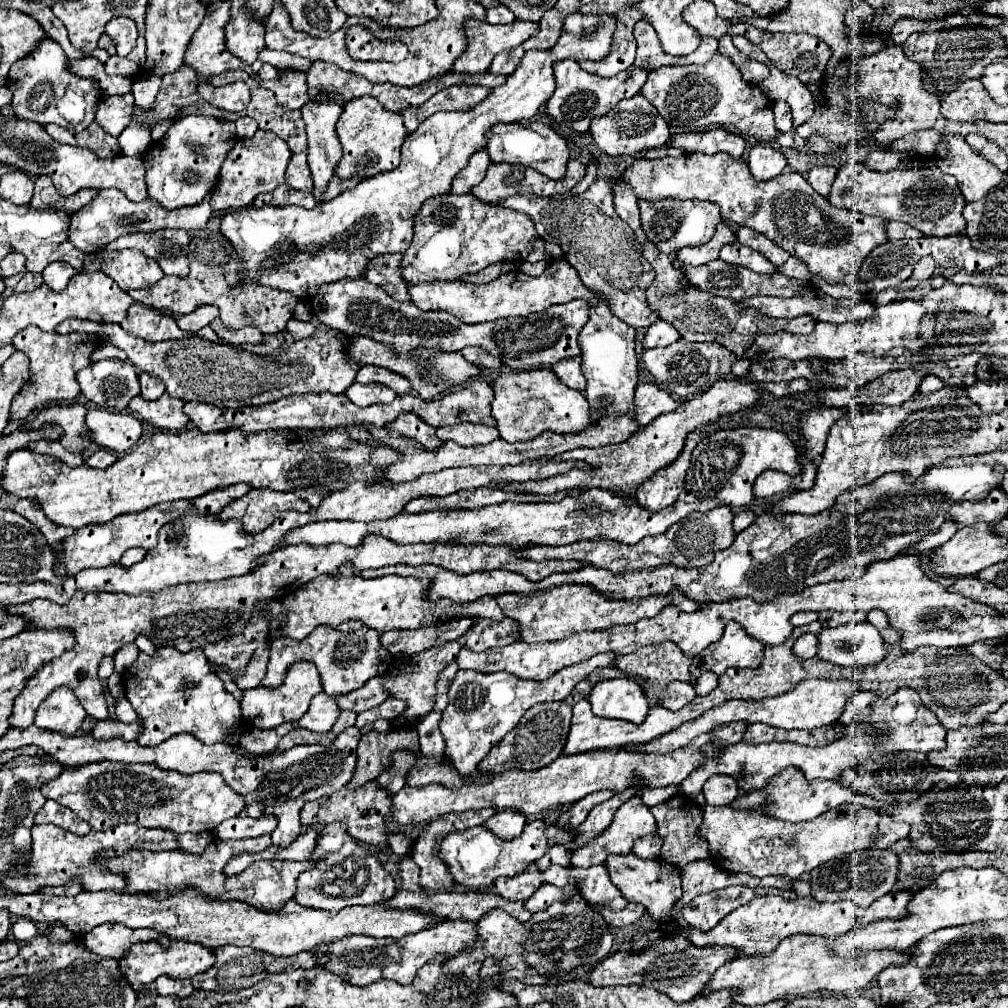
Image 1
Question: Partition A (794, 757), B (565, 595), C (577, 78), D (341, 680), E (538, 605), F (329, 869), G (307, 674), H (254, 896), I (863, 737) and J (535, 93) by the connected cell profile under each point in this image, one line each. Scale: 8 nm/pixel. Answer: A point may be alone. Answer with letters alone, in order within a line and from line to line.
A I
B E
C
D
F
G
H
J

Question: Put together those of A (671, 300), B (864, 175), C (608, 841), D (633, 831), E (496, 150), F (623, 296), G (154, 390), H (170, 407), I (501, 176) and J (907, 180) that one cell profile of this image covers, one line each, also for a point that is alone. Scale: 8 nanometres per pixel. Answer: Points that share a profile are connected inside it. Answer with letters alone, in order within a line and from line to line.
A
B J
C D
E
F
G
H
I

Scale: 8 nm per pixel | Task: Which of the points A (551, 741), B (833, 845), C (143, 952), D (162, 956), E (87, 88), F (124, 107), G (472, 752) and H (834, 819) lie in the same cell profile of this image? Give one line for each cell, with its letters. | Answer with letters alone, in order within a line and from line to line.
A
B H
C D
E
F
G

